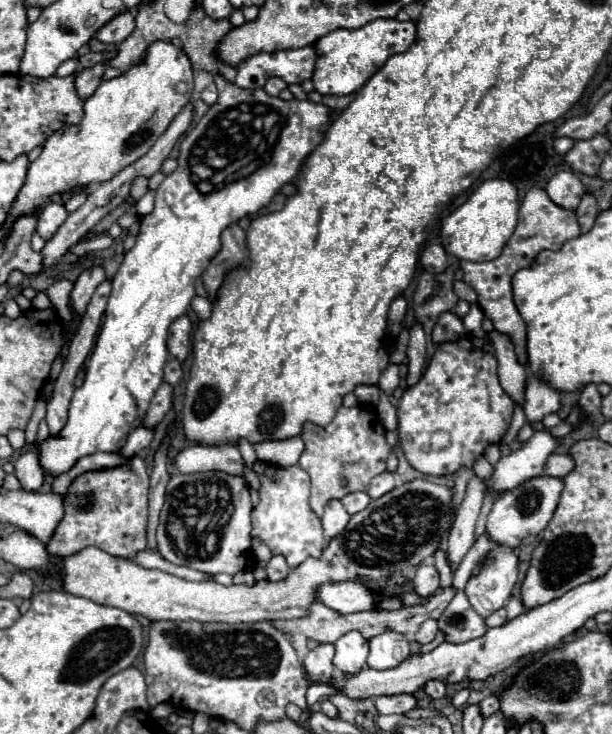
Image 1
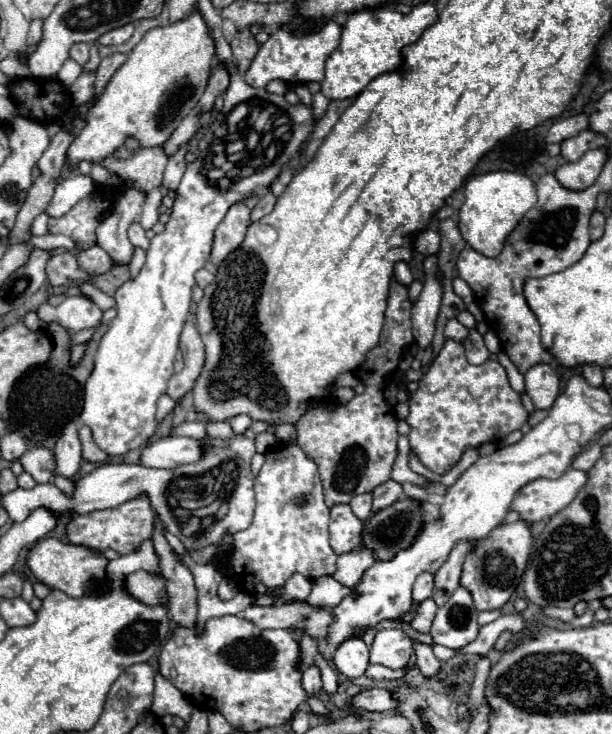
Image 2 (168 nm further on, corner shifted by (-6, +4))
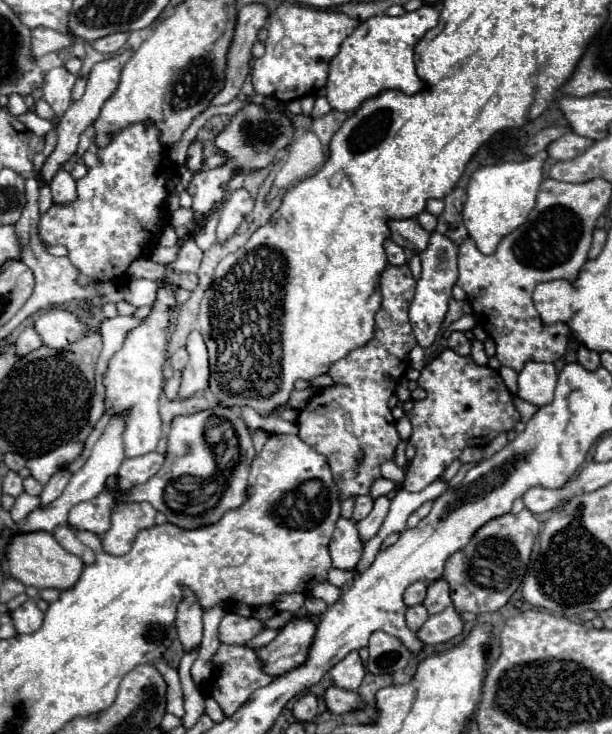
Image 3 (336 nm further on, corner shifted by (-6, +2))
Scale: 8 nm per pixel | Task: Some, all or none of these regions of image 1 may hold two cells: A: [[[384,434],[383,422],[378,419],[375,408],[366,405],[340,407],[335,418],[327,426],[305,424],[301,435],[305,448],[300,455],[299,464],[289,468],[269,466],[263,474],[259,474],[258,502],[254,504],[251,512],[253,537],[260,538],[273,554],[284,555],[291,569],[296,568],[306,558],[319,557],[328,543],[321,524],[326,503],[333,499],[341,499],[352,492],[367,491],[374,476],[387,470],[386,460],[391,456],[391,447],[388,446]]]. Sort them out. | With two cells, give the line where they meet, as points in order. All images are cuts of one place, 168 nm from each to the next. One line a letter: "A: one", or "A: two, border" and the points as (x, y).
A: two, border (298, 465), (309, 475), (310, 495), (308, 497), (308, 504), (311, 511), (320, 519)

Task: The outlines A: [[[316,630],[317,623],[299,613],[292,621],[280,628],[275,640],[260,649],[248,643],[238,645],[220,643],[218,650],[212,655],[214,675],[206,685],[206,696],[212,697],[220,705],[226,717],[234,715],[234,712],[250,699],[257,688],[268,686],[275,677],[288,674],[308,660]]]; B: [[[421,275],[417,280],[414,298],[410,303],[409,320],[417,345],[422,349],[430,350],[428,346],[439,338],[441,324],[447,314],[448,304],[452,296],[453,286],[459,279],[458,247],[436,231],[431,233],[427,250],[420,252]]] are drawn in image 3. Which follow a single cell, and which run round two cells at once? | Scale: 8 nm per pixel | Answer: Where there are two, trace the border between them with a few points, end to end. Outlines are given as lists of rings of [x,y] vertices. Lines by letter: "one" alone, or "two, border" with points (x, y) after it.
A: two, border (259, 649), (257, 653), (263, 663), (263, 669), (275, 676)
B: one

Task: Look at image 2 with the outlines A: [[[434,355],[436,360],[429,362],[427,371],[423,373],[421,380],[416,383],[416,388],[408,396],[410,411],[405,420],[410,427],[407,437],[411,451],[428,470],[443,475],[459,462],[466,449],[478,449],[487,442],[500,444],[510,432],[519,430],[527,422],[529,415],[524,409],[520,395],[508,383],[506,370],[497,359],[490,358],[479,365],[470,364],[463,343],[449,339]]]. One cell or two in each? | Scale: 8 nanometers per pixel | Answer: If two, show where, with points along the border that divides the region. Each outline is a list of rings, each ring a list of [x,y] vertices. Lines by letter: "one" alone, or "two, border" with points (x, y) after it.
A: one

